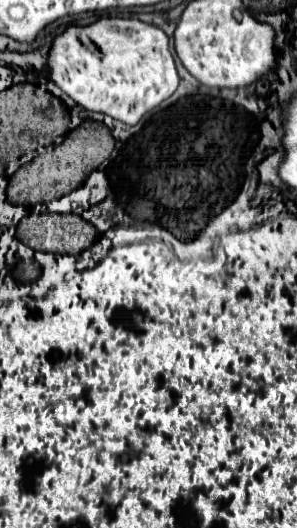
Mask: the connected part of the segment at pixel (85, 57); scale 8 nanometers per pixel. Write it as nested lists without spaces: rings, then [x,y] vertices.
[[[102,17],[86,27],[68,26],[50,49],[46,73],[86,111],[106,113],[128,125],[136,125],[144,113],[168,99],[180,81],[168,35],[134,17]]]

